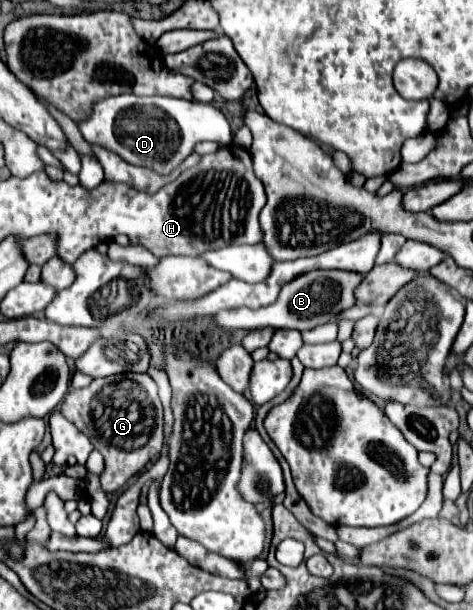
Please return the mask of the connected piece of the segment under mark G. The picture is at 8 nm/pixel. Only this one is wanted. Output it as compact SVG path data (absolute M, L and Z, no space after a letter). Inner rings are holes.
M120 373L94 379L84 389L70 389L60 407L62 415L86 433L92 445L104 455L100 487L114 493L126 486L131 477L162 451L164 445L164 407L156 383L146 373Z

